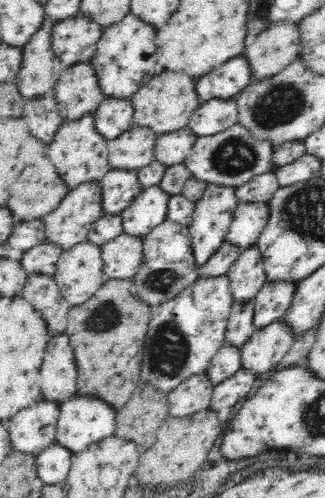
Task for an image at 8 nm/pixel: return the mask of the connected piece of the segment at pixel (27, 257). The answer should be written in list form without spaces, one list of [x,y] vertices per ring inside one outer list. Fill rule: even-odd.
[[[46,242],[23,253],[19,264],[28,276],[53,276],[61,254],[61,249]]]

